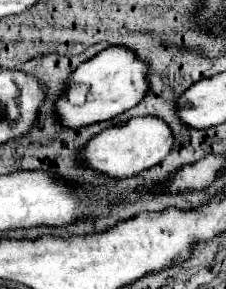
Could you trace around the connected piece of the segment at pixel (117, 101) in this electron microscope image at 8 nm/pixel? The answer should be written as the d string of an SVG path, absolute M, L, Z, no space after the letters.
M112 46L96 54L94 58L82 62L72 74L70 82L82 82L88 84L88 96L86 104L72 106L66 104L66 100L56 100L54 104L54 116L64 128L84 128L96 122L110 120L130 108L134 108L146 94L146 64L140 62L132 50L122 46Z

